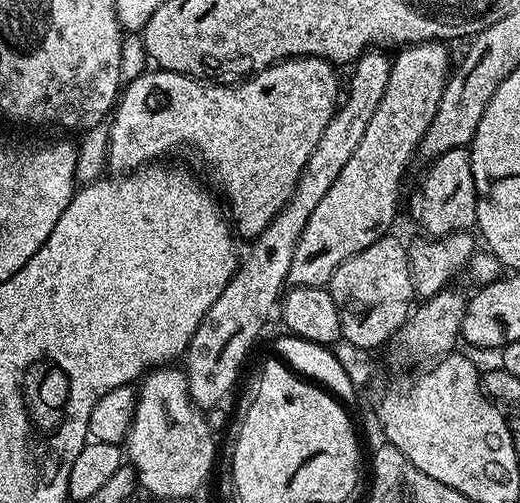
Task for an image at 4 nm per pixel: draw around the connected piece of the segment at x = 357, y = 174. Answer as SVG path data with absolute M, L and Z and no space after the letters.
M422 41L397 50L390 67L384 99L376 107L364 139L352 151L352 159L344 163L344 171L336 175L336 183L328 187L328 195L320 199L316 211L308 219L290 268L291 286L325 286L330 276L352 255L364 251L372 243L391 232L390 224L398 213L398 196L410 160L415 160L418 144L432 123L442 102L444 87L452 72L450 53L441 41Z

